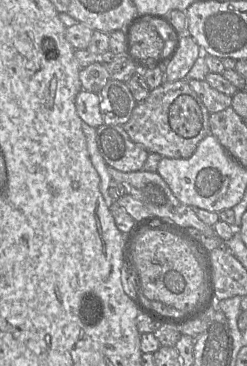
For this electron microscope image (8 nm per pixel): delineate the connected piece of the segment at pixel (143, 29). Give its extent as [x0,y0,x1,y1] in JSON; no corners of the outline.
[125,18,164,67]

